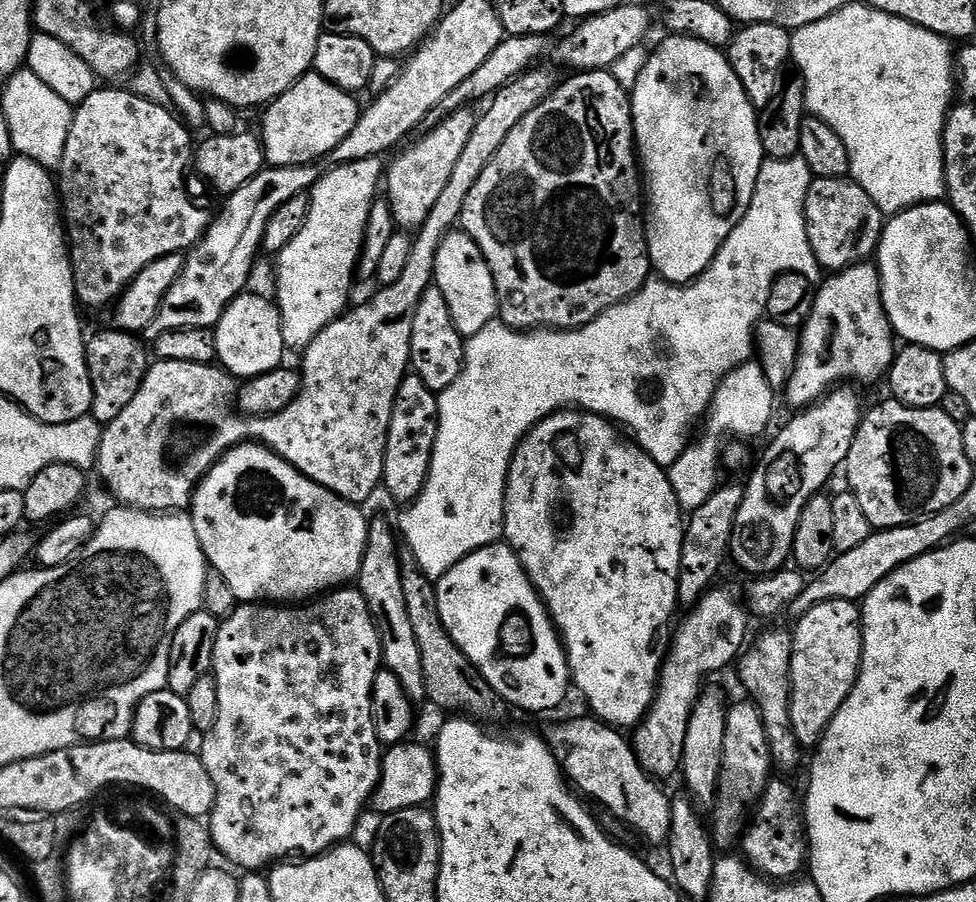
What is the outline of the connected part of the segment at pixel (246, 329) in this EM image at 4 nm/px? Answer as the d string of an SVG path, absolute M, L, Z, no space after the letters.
M245 290L226 306L222 318L215 326L216 359L225 372L236 378L261 376L285 363L284 339L280 325L280 309L271 299L255 296Z

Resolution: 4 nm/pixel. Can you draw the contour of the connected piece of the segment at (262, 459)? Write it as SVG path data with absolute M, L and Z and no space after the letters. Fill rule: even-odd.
M259 442L237 444L229 452L224 453L220 461L200 479L199 486L192 494L190 505L192 525L204 551L204 559L208 561L211 571L222 574L222 578L226 578L230 590L234 590L236 599L240 602L304 602L355 581L360 575L360 563L366 550L370 523L369 517L364 517L360 511L357 505L349 504L347 500L318 486L313 480L303 476L294 466L286 463L277 452L271 452Z

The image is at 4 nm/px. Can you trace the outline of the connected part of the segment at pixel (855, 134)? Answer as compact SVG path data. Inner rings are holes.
M849 2L842 10L822 18L818 22L810 22L810 26L802 26L791 33L791 63L804 77L804 107L807 115L816 116L838 138L842 138L842 146L846 146L846 154L850 158L850 176L856 183L874 198L878 210L885 217L891 218L898 212L904 212L916 204L930 204L945 199L944 186L944 124L948 120L949 111L954 103L954 93L958 84L954 79L954 48L944 37L918 26L914 22L906 22L902 18L894 18L894 14L886 14L882 10L874 10L863 2Z

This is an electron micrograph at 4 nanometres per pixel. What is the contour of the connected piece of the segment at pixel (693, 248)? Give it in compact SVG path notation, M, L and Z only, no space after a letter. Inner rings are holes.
M675 34L667 37L655 49L651 49L646 70L642 70L642 78L630 90L632 101L632 130L634 133L634 147L638 153L638 164L642 169L642 180L646 185L646 239L648 242L648 254L652 258L652 267L655 275L662 280L668 280L672 284L690 284L698 280L702 273L714 262L722 242L742 222L746 210L756 193L756 183L760 168L765 162L764 147L760 141L760 125L758 123L758 109L750 102L738 74L730 66L727 55L721 49L710 46L693 36L678 36Z

